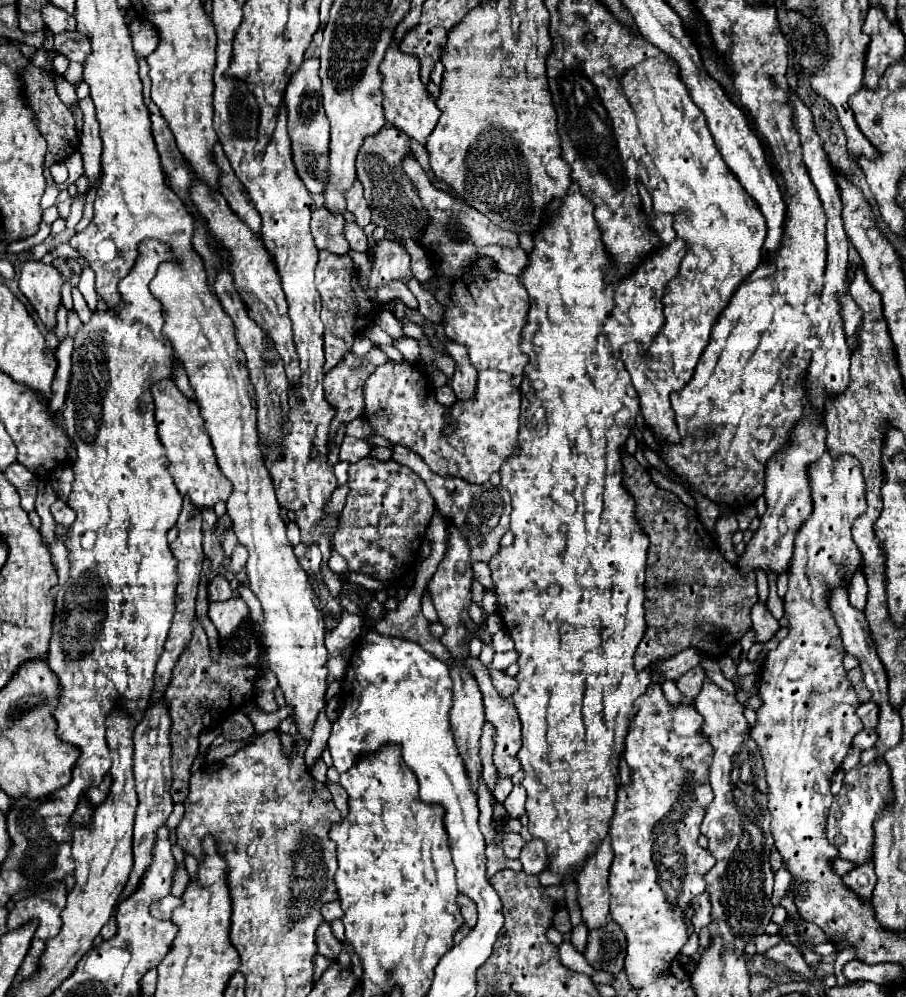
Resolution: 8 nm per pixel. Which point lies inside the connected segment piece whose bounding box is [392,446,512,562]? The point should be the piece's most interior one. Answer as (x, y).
(481, 512)

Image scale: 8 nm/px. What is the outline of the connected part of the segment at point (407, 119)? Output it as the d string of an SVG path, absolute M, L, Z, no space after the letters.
M392 42L390 50L386 52L386 56L380 64L380 74L384 76L382 94L384 94L384 116L386 116L388 124L406 132L410 138L426 144L426 138L438 124L440 110L434 104L434 98L430 96L430 92L426 90L426 84L422 84L422 80L420 80L418 56L406 56L406 52L400 50L400 44Z

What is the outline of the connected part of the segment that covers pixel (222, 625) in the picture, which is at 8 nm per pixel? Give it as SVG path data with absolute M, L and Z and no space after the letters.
M230 598L226 602L212 602L208 616L214 622L216 630L226 638L244 618L250 616L250 608L242 598Z

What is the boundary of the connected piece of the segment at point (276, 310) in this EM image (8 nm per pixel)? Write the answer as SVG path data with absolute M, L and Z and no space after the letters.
M198 178L194 180L194 186L190 188L190 198L196 202L200 214L208 220L208 230L212 232L212 236L230 252L230 262L232 262L230 270L234 274L236 292L248 306L248 312L256 320L256 324L272 338L280 358L284 360L290 388L298 388L300 368L298 368L296 346L292 340L292 322L288 318L288 304L286 304L286 298L284 298L284 292L280 286L278 272L276 272L270 256L266 254L262 240L256 234L252 234L252 230L230 210L226 198L220 192L208 188Z

